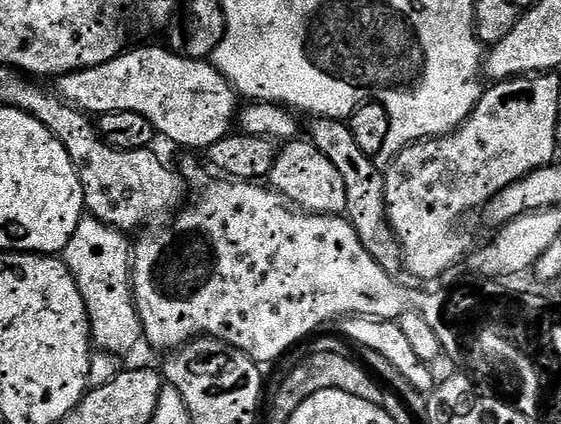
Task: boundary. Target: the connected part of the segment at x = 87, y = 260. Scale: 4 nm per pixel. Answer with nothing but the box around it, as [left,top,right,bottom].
[62,215,144,357]

